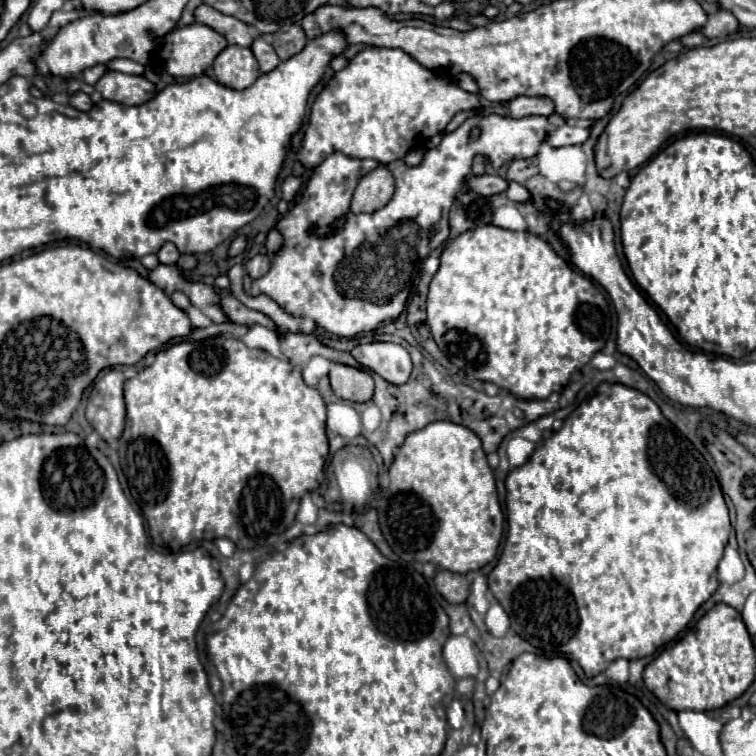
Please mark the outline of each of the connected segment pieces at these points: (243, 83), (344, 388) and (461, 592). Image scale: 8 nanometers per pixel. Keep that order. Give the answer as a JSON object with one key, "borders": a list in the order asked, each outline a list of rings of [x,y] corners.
{"borders":[[[[226,46],[214,60],[214,76],[220,84],[244,90],[254,84],[254,80],[260,76],[258,62],[250,48],[242,46]]],[[[336,362],[330,366],[330,384],[334,394],[348,402],[368,402],[374,394],[374,380],[366,370]]],[[[440,570],[434,576],[434,584],[436,584],[436,590],[450,604],[466,602],[468,594],[470,594],[470,582],[466,580],[464,574],[454,574],[454,572],[448,572],[448,570]]]]}

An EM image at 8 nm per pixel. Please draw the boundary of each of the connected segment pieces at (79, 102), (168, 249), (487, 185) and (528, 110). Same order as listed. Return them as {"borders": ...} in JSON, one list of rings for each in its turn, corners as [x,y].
{"borders":[[[[74,92],[74,94],[70,94],[70,106],[74,106],[76,110],[86,112],[86,110],[92,108],[92,100],[86,92]]],[[[166,242],[166,244],[160,248],[158,258],[160,258],[160,264],[176,264],[176,260],[180,258],[180,252],[178,252],[178,248],[176,248],[172,242]]],[[[470,176],[468,178],[468,186],[470,190],[482,194],[482,196],[494,196],[494,194],[500,194],[508,188],[508,180],[500,178],[500,176]]],[[[520,96],[508,102],[512,118],[526,118],[526,116],[550,116],[554,112],[554,104],[548,98],[528,98]]]]}

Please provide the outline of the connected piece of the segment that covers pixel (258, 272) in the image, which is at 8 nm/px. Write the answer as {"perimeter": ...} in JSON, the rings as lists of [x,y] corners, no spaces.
{"perimeter":[[[258,254],[258,256],[250,258],[250,260],[244,264],[244,268],[246,268],[248,276],[254,280],[254,278],[260,278],[260,276],[264,276],[264,274],[270,270],[270,260],[268,260],[268,256],[262,256],[262,254]]]}

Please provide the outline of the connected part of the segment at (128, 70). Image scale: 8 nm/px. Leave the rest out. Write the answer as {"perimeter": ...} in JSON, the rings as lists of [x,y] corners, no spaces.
{"perimeter":[[[116,59],[108,63],[108,69],[120,71],[130,75],[143,75],[145,67],[128,59]]]}

